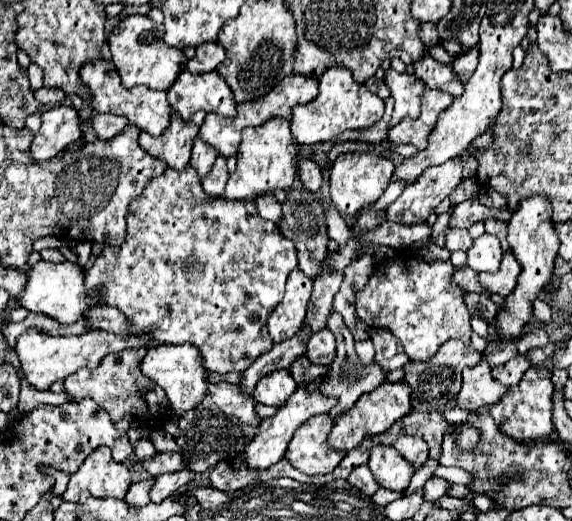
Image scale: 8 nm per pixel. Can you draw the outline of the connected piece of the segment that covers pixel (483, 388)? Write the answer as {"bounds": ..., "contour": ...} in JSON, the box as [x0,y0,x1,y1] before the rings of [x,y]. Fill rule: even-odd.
{"bounds":[458,359,508,412],"contour":[[[482,359],[474,368],[464,368],[462,371],[464,382],[458,394],[458,406],[476,412],[482,406],[498,403],[498,398],[502,398],[508,388],[492,378],[490,369],[486,359]]]}

